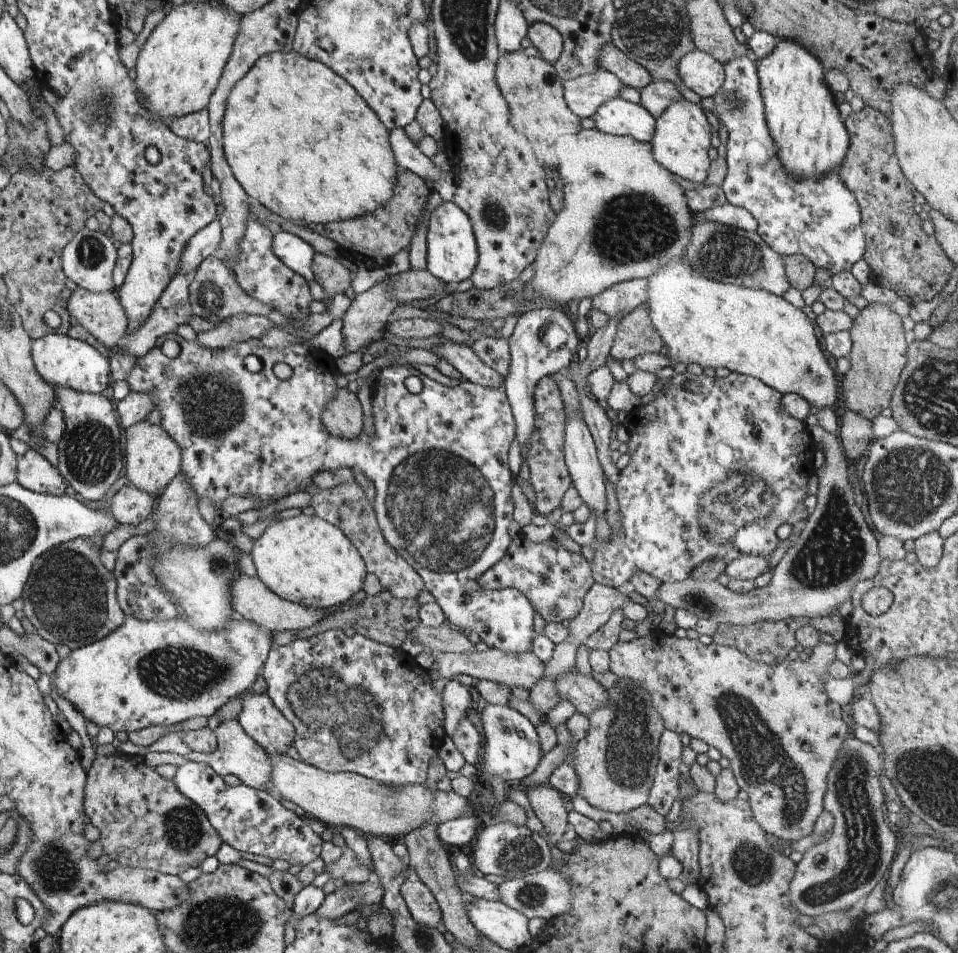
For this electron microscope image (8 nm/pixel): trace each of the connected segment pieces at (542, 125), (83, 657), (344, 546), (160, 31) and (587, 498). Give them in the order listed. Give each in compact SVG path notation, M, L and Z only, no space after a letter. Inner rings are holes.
M523 49L503 55L501 54L497 62L495 77L499 89L509 104L512 126L528 140L530 140L530 136L534 136L536 140L540 140L540 144L544 144L544 142L548 142L548 140L556 140L558 136L567 137L578 134L583 129L581 118L570 110L564 98L563 80L555 71L555 66L542 57L526 55Z
M182 616L164 620L140 620L133 617L126 617L124 624L113 633L110 633L106 638L71 651L68 657L59 662L57 669L52 674L51 682L56 686L56 692L66 701L72 702L76 710L84 716L87 722L94 722L99 727L110 728L115 733L122 731L129 734L132 731L145 729L152 725L176 725L183 720L188 720L188 718L196 718L196 716L208 718L208 716L215 714L222 704L226 704L231 698L237 697L246 692L246 690L251 689L256 678L261 674L261 670L268 660L269 653L272 652L272 648L274 647L272 644L272 635L270 630L240 616L232 618L222 631L198 631L196 627L191 625L188 619Z
M301 513L292 518L281 519L266 527L264 533L255 540L251 554L257 570L258 578L280 598L298 603L308 608L334 608L348 602L354 594L364 588L365 576L368 571L365 559L353 542L332 523L326 522L318 515L308 516Z
M190 1L172 7L154 27L135 65L138 90L154 119L168 126L175 118L207 108L240 32L240 18L235 15L226 6L214 8L209 2Z
M578 416L568 417L565 428L565 445L563 446L565 454L565 463L568 467L571 484L578 491L581 501L588 506L590 512L594 512L597 518L606 514L606 480L604 480L605 472L599 461L599 454L597 448L584 420Z

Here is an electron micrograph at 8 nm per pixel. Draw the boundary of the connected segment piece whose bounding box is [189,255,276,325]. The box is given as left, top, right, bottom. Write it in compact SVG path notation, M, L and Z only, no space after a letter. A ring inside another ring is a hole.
M216 255L205 258L201 265L192 274L189 286L189 304L193 314L203 319L208 319L212 324L221 323L223 319L243 315L266 315L276 311L274 306L268 306L246 294L239 285L236 276Z

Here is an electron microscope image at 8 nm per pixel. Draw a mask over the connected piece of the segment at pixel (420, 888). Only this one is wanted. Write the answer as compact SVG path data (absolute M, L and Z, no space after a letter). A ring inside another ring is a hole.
M419 878L406 879L401 886L400 896L418 924L441 928L441 908L430 889Z

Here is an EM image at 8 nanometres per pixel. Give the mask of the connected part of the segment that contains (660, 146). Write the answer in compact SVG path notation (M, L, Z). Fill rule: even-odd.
M682 98L672 103L655 122L651 140L654 158L674 175L678 174L690 182L704 182L711 165L708 157L710 128L704 111L693 102Z

